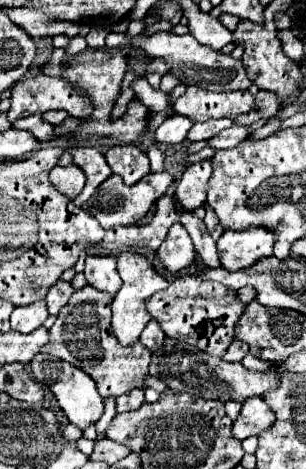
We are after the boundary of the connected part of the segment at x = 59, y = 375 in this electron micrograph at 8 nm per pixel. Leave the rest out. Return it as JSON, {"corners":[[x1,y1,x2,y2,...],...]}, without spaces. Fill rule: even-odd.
{"corners":[[38,353,32,363,32,373,36,377,36,381,44,381,52,393,56,395,62,411,66,413,68,421,74,423,80,431,84,431,88,425,96,423,102,413,104,413,104,399,96,393,96,383,92,381,92,377,88,377,82,369,76,369,74,365,68,365,66,361,56,361,56,359,48,359,44,357,44,353]]}

